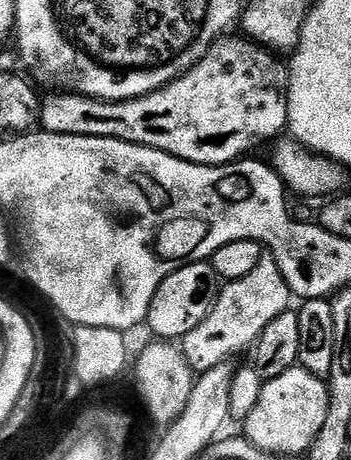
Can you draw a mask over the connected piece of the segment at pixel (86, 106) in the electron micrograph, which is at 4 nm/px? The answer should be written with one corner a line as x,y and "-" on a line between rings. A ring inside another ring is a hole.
229,36
218,37
206,51
205,57
197,65
191,66
182,77
168,81
154,93
130,101
99,101
95,97
82,97
79,93
50,92
53,94
41,102
40,128
46,133
114,137
170,153
196,165
230,165
244,158
248,154
245,152
260,141
272,142
286,132
289,123
289,71
286,62
278,59
270,50
240,36

